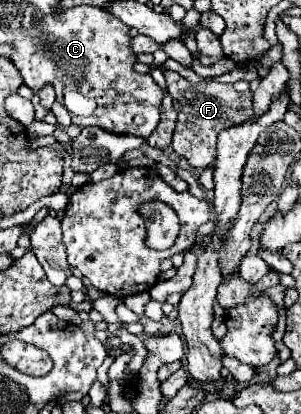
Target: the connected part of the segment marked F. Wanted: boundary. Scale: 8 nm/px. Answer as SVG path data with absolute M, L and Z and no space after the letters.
M170 69L164 71L164 77L168 83L168 93L174 99L174 109L178 113L172 149L178 155L186 157L192 167L206 169L214 165L218 133L228 125L240 125L242 121L248 121L252 117L252 93L250 91L238 93L232 89L232 85L224 85L224 83L194 85Z

